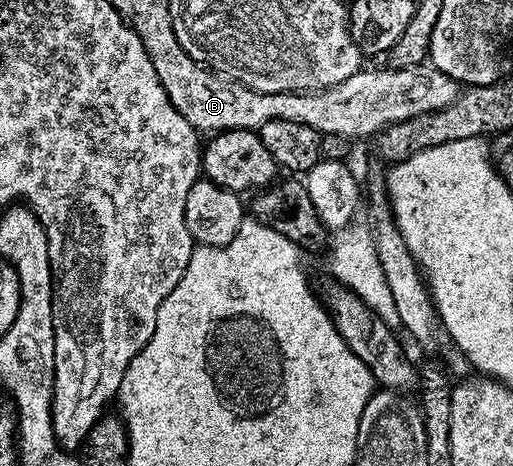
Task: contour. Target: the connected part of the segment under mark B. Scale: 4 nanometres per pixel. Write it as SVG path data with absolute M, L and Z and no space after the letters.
M175 32L173 35L142 35L140 41L152 61L156 65L156 73L172 101L172 105L184 117L184 121L192 124L199 133L217 133L232 129L248 129L249 131L263 127L268 121L300 121L300 125L308 125L320 134L340 133L351 141L358 141L365 135L377 136L384 127L393 123L407 121L417 114L442 110L452 105L460 94L460 85L452 77L440 73L429 62L414 67L395 67L388 71L357 71L348 81L330 87L327 91L281 91L280 93L260 93L243 83L235 83L221 74L207 69L187 48L183 40Z

